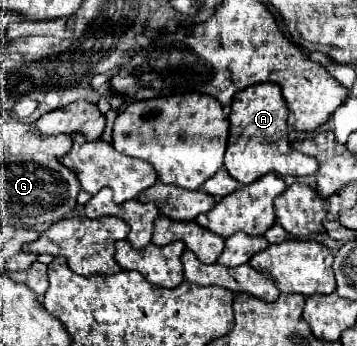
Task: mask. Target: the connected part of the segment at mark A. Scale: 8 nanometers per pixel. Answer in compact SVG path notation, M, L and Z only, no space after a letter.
M256 83L236 93L228 115L230 119L228 145L232 147L226 151L226 169L232 173L232 179L236 179L242 185L248 185L266 175L268 171L294 177L312 175L318 171L318 161L314 157L298 153L298 161L292 159L296 157L296 153L294 147L288 143L286 117L288 117L288 107L280 93L280 85L276 83Z

